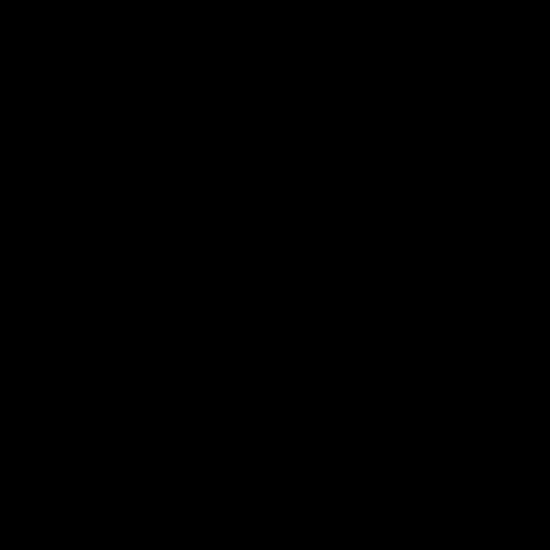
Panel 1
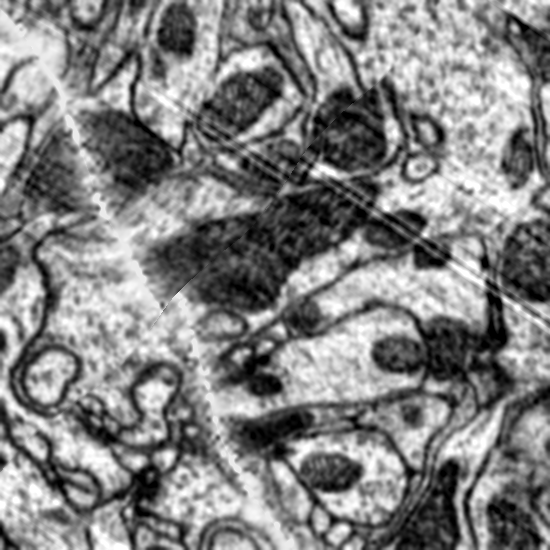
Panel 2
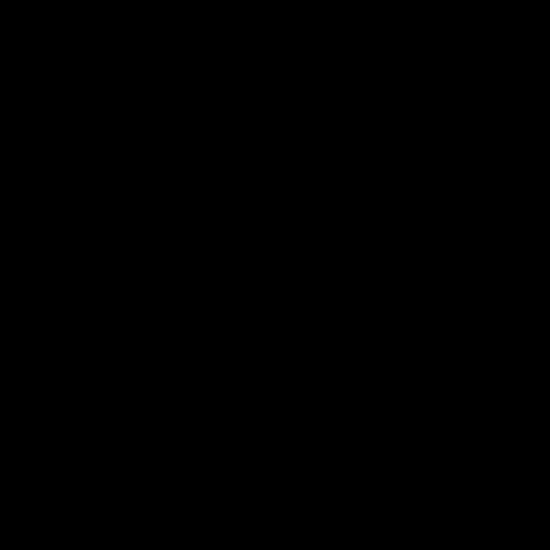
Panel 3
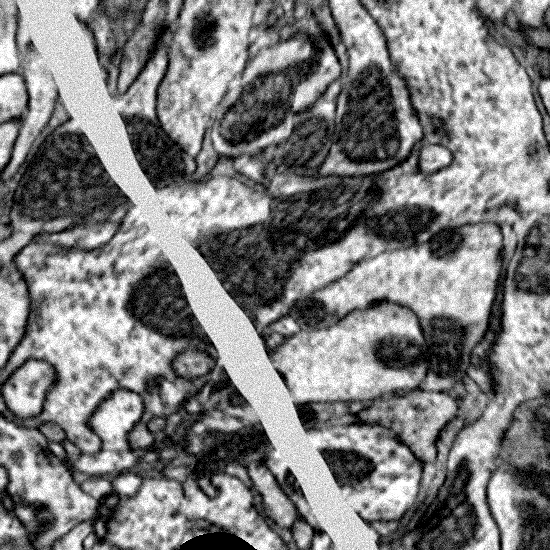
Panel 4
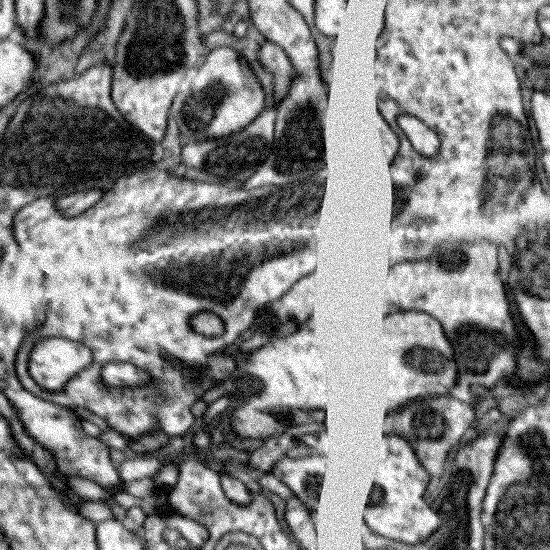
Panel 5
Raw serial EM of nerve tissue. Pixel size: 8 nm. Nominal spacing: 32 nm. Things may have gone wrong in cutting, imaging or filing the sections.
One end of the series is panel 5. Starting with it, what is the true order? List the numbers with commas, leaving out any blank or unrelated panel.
5, 2, 4

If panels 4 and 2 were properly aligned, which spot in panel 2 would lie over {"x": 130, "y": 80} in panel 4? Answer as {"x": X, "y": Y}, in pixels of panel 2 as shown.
{"x": 103, "y": 79}

